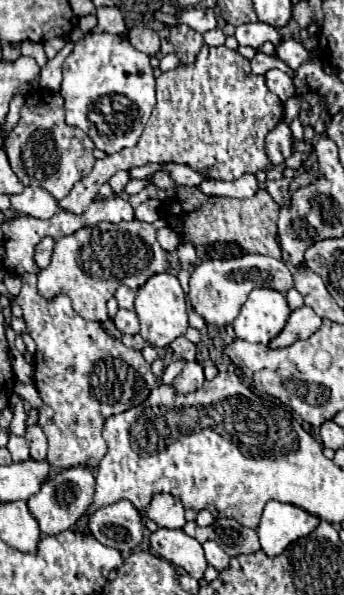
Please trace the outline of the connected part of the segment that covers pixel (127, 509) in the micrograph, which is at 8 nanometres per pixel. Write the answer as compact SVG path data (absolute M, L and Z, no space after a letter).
M128 501L96 509L88 515L88 531L102 545L118 549L122 555L132 553L142 543L142 513Z

